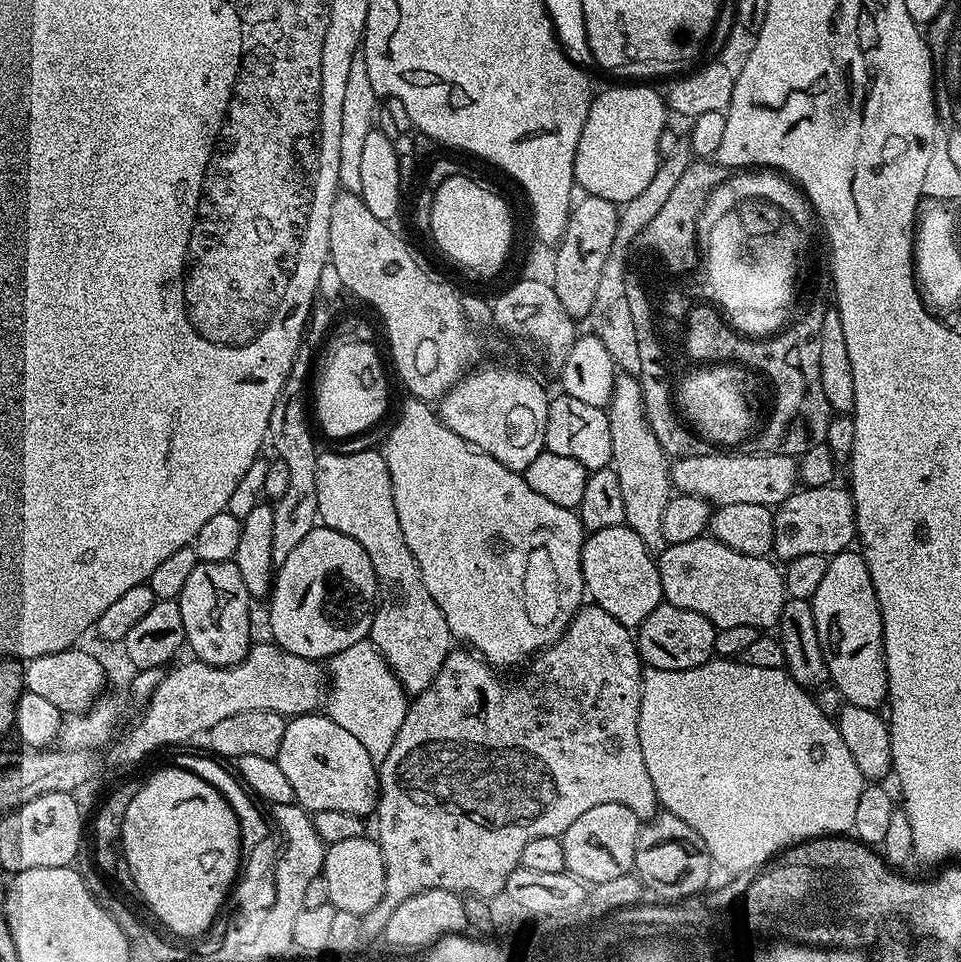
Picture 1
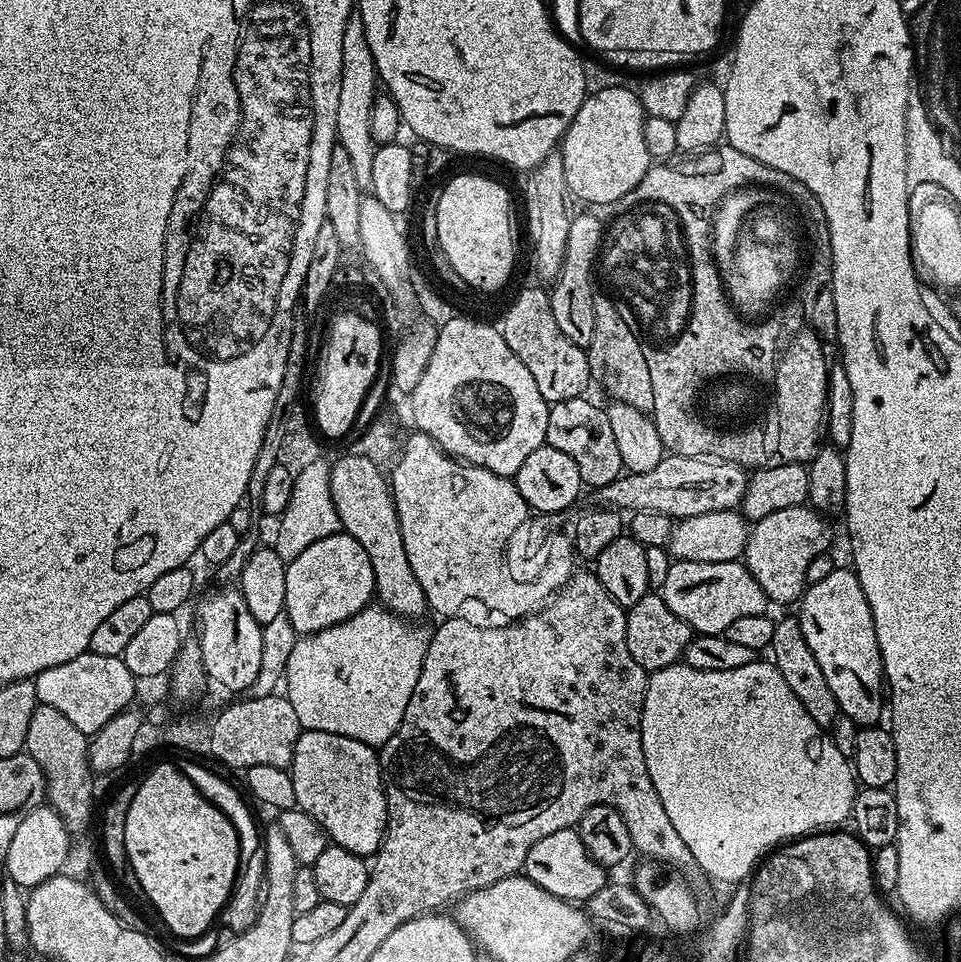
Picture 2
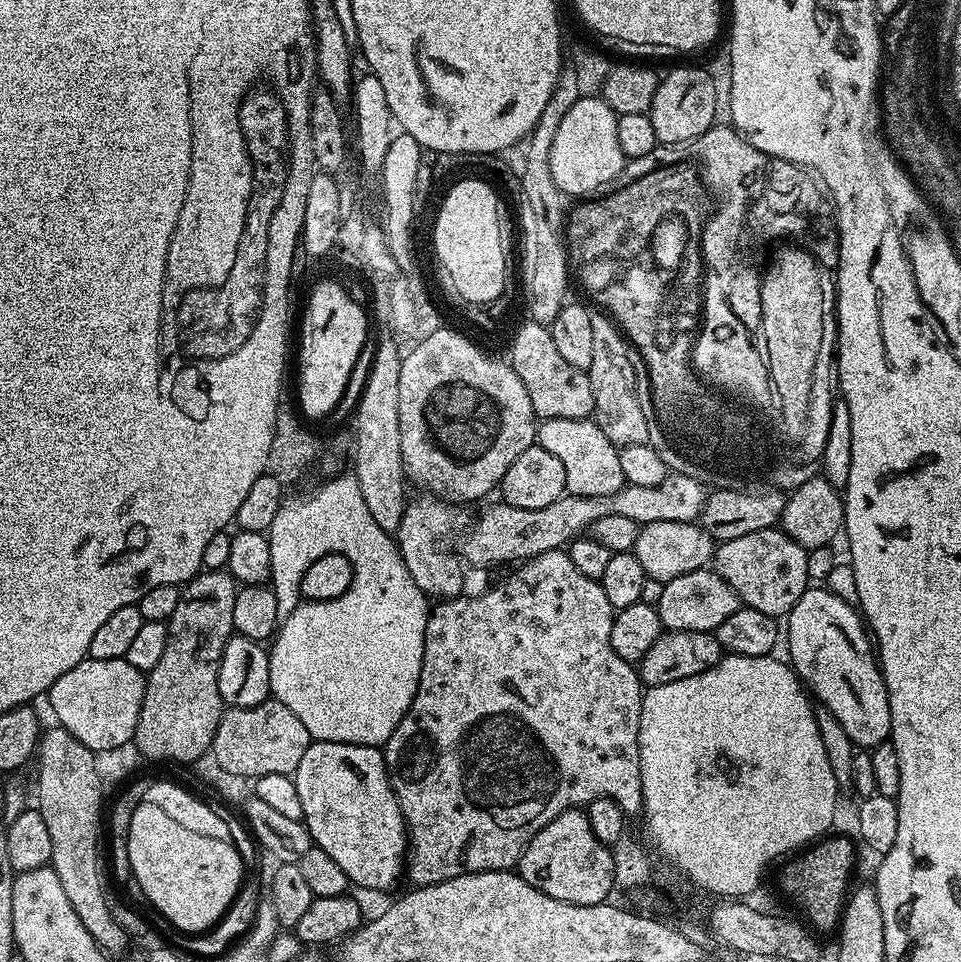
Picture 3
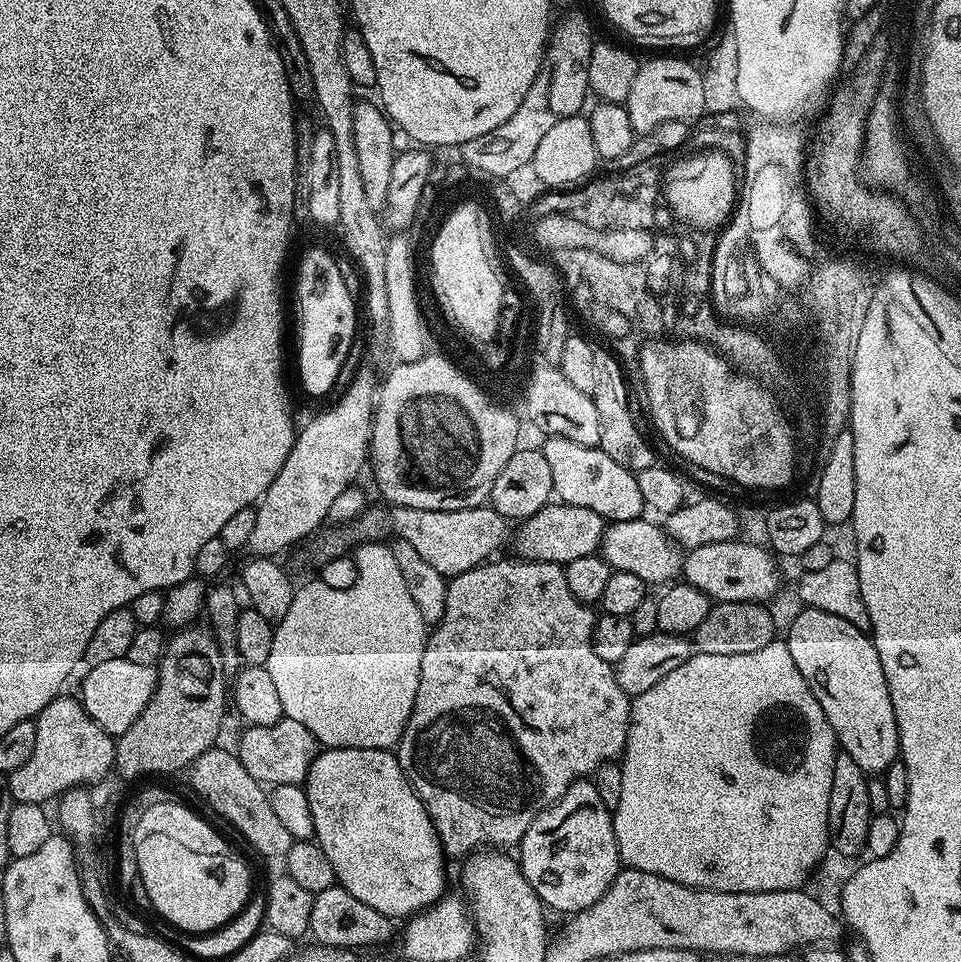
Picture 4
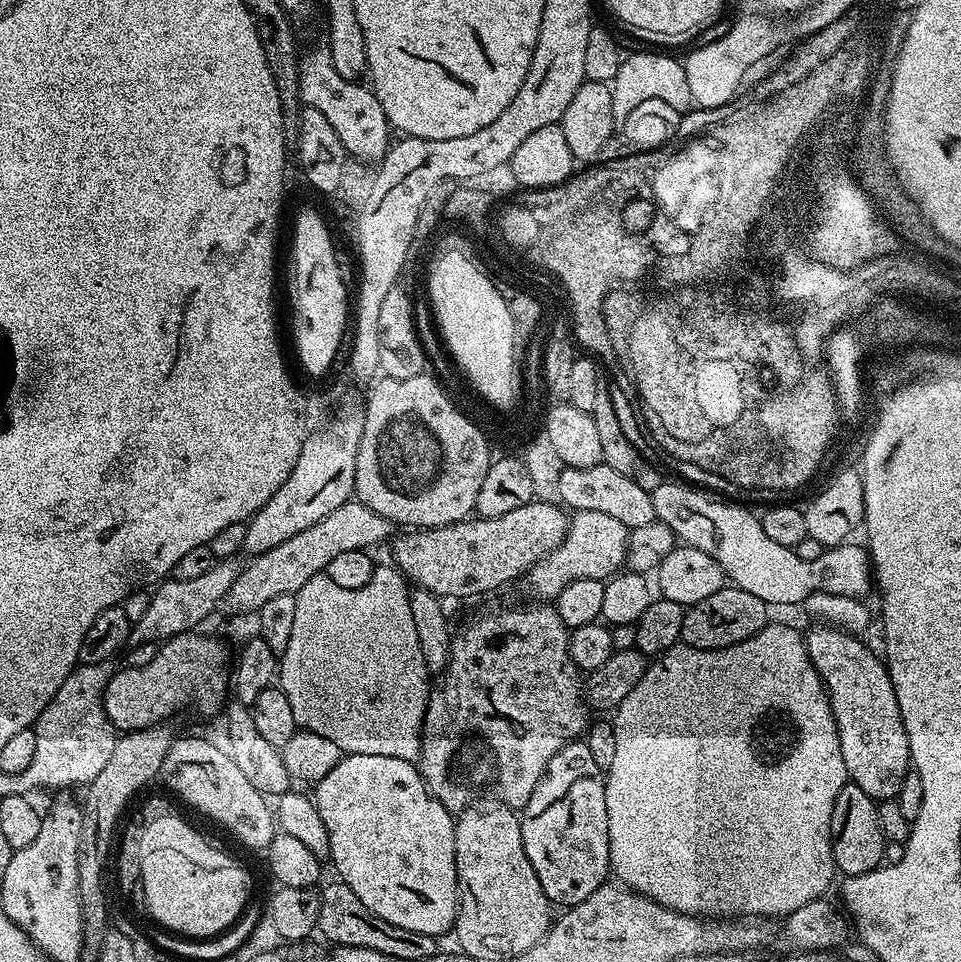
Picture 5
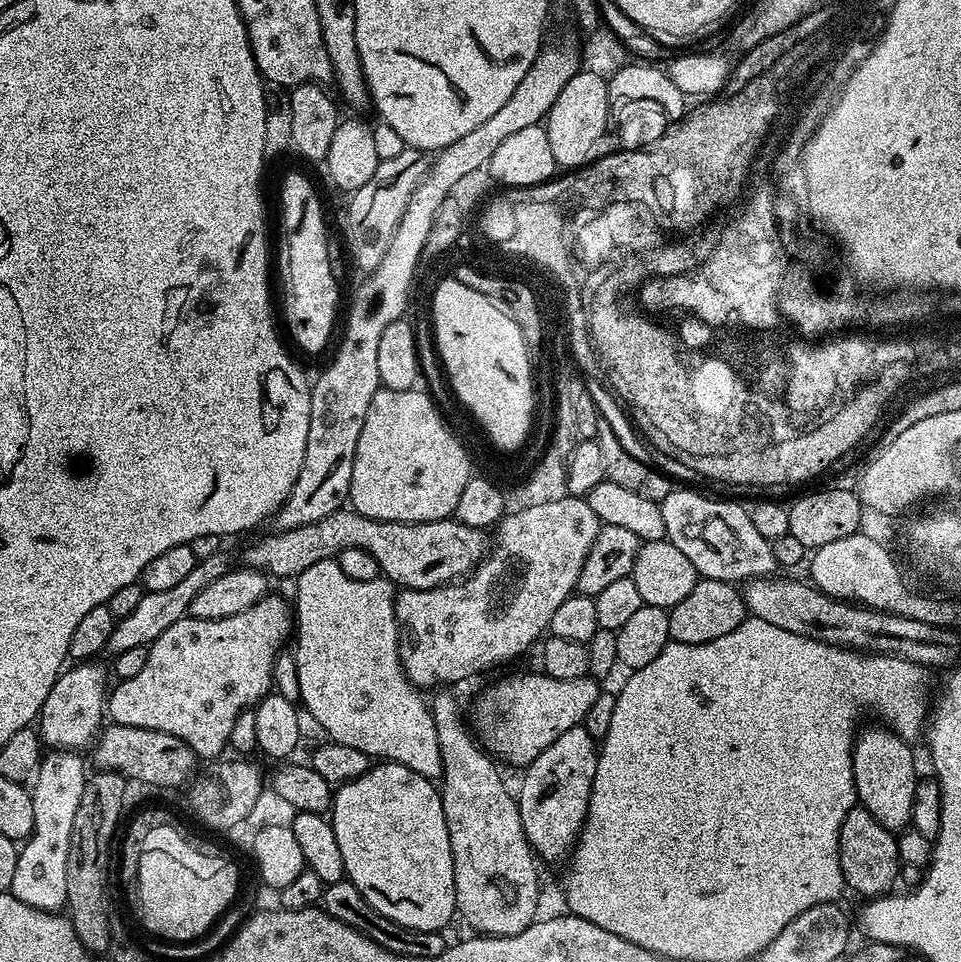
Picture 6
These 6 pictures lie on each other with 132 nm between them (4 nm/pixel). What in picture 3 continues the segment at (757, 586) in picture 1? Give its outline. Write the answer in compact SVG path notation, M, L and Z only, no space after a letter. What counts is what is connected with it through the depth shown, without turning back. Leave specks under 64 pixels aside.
M706 567L673 580L665 580L662 598L654 607L665 629L715 633L716 628L722 626L722 622L726 622L726 618L730 618L730 614L734 614L742 605L736 591L715 570Z

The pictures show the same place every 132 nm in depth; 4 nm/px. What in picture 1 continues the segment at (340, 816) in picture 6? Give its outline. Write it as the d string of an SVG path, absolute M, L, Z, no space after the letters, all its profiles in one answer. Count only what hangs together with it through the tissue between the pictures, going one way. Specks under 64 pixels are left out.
M327 714L293 716L285 723L282 746L275 760L282 766L290 786L294 786L295 803L309 813L338 810L368 818L375 813L380 799L380 778L377 761L366 754L362 742L342 730Z

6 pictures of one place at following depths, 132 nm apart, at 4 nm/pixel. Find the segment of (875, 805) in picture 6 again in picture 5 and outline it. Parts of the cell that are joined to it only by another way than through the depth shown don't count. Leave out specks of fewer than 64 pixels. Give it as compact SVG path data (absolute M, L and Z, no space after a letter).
M833 626L818 627L807 633L804 645L828 692L848 779L862 786L874 801L895 800L910 771L912 755L887 663L877 653L876 657L859 635Z

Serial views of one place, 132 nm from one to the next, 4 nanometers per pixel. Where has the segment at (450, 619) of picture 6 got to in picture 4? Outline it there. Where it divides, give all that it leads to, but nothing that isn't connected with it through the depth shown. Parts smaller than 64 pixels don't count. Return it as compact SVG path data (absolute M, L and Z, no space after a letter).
M648 518L609 523L604 529L604 537L598 552L613 570L638 574L638 578L642 578L649 586L667 585L675 581L682 572L681 549L668 537L667 531L661 525L659 528L658 525L651 524Z

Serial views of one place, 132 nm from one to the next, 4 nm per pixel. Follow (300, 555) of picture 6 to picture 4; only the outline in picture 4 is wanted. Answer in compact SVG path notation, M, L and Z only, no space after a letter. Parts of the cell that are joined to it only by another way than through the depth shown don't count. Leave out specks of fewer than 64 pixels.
M549 502L544 505L542 510L534 513L529 520L523 521L517 527L520 528L517 532L515 529L515 555L521 560L541 560L542 562L550 562L551 564L563 566L574 562L574 558L586 558L587 556L597 555L600 543L604 537L605 527L606 522L602 518L602 514L594 514L594 510L586 510L586 506L570 506L569 504L561 504L559 502Z

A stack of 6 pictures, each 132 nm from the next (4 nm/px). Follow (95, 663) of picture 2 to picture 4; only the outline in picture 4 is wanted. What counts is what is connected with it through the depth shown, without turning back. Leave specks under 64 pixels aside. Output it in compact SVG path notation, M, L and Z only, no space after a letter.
M114 658L114 662L98 662L87 670L89 672L80 684L78 699L90 719L113 738L118 738L130 730L130 726L134 726L134 718L146 710L146 702L150 702L152 689L156 686L156 668L137 666L126 658Z

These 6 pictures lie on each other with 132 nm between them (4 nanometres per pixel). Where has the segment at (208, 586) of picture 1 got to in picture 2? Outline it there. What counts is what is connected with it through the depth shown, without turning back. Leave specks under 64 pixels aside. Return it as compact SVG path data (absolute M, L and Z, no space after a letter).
M232 586L210 593L196 608L196 628L205 677L228 692L247 693L261 669L263 627L246 608L242 594Z

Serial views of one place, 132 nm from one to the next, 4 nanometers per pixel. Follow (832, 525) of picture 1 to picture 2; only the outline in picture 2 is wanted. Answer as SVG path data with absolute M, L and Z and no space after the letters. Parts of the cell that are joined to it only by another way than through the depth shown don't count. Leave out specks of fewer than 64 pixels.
M795 504L786 506L786 510L774 510L774 514L766 514L766 518L751 525L742 562L773 605L799 601L806 587L806 566L810 566L816 556L829 551L824 520L815 508Z

